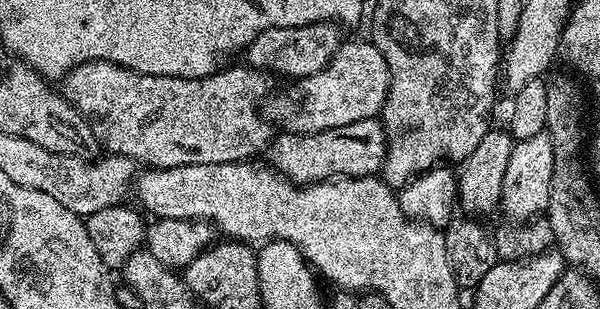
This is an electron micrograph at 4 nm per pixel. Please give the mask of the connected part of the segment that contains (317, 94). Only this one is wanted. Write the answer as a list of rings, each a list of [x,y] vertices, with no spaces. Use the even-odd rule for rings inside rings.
[[[345,40],[342,41],[335,56],[323,69],[306,78],[296,79],[294,86],[297,87],[290,92],[289,98],[287,95],[281,94],[278,98],[270,97],[264,103],[263,110],[270,123],[282,122],[285,125],[282,127],[286,131],[295,134],[314,134],[315,132],[323,132],[327,128],[343,128],[347,124],[355,124],[359,120],[377,118],[380,115],[389,91],[387,60],[383,56],[383,52],[379,52],[379,48],[373,46],[372,41],[349,42],[349,40]]]

